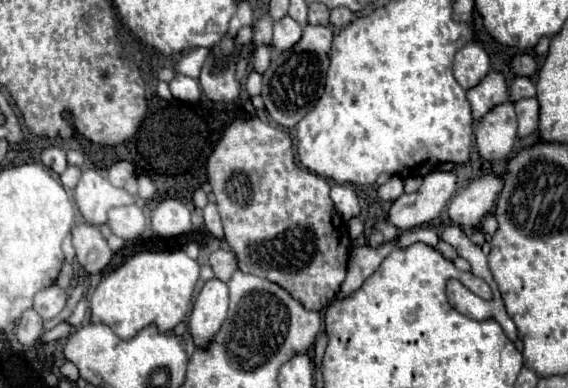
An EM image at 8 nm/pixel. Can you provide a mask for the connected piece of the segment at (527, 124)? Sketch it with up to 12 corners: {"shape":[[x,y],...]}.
{"shape":[[524,98],[514,104],[518,138],[538,128],[538,100]]}

